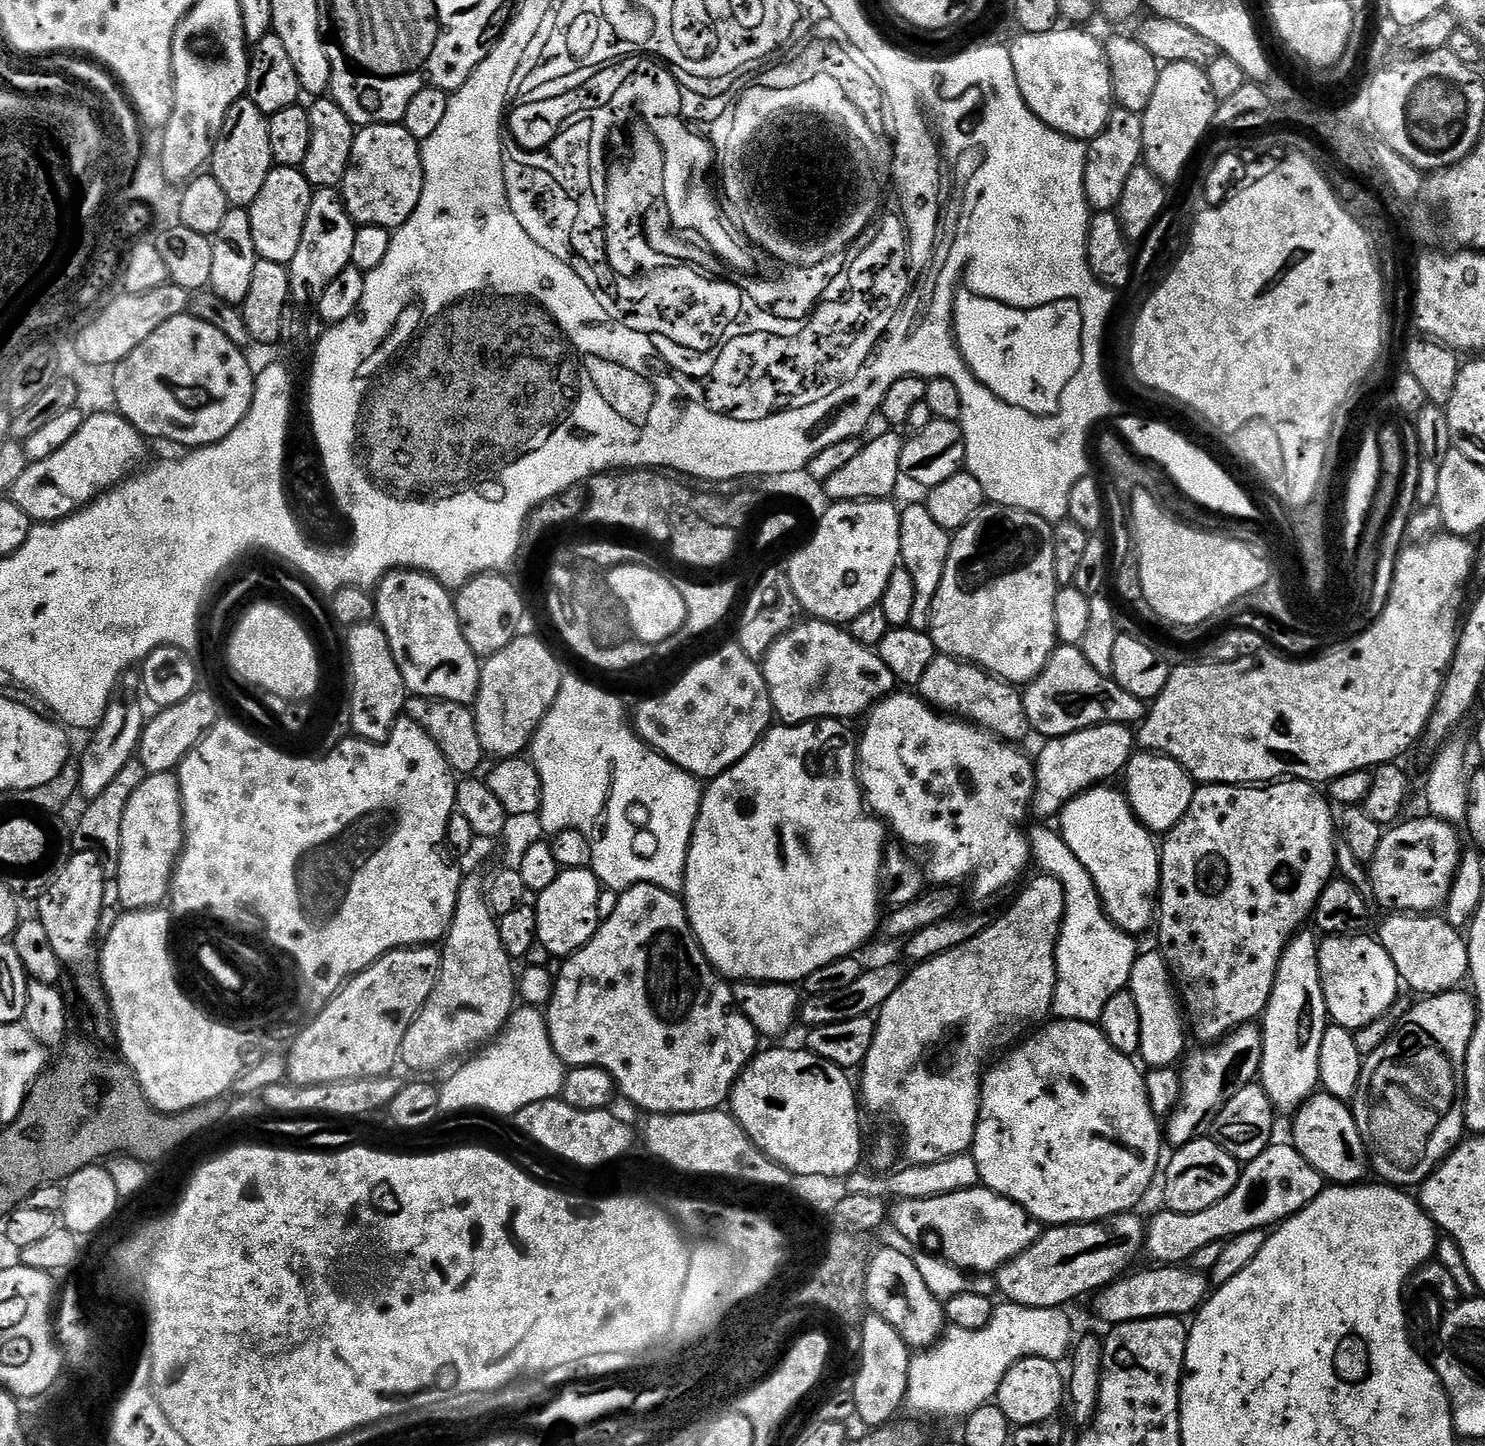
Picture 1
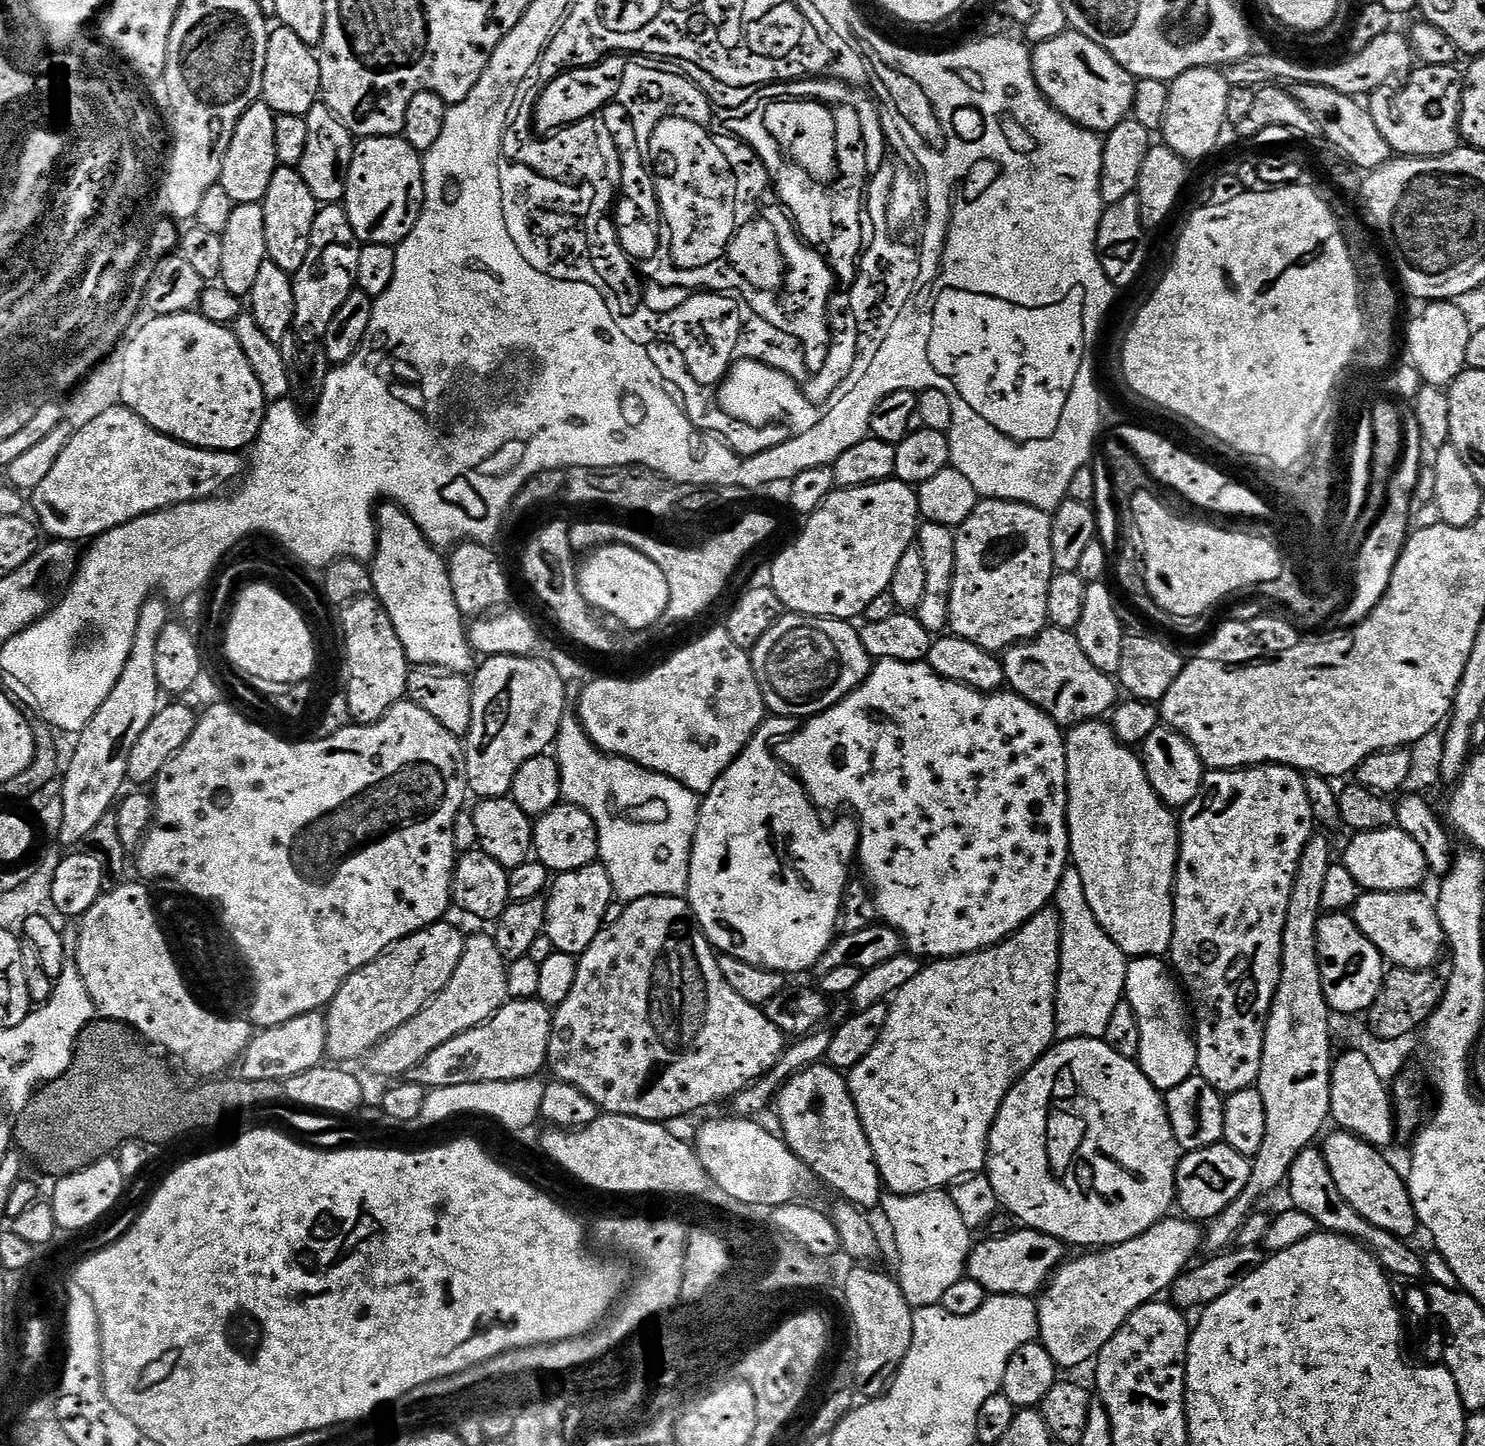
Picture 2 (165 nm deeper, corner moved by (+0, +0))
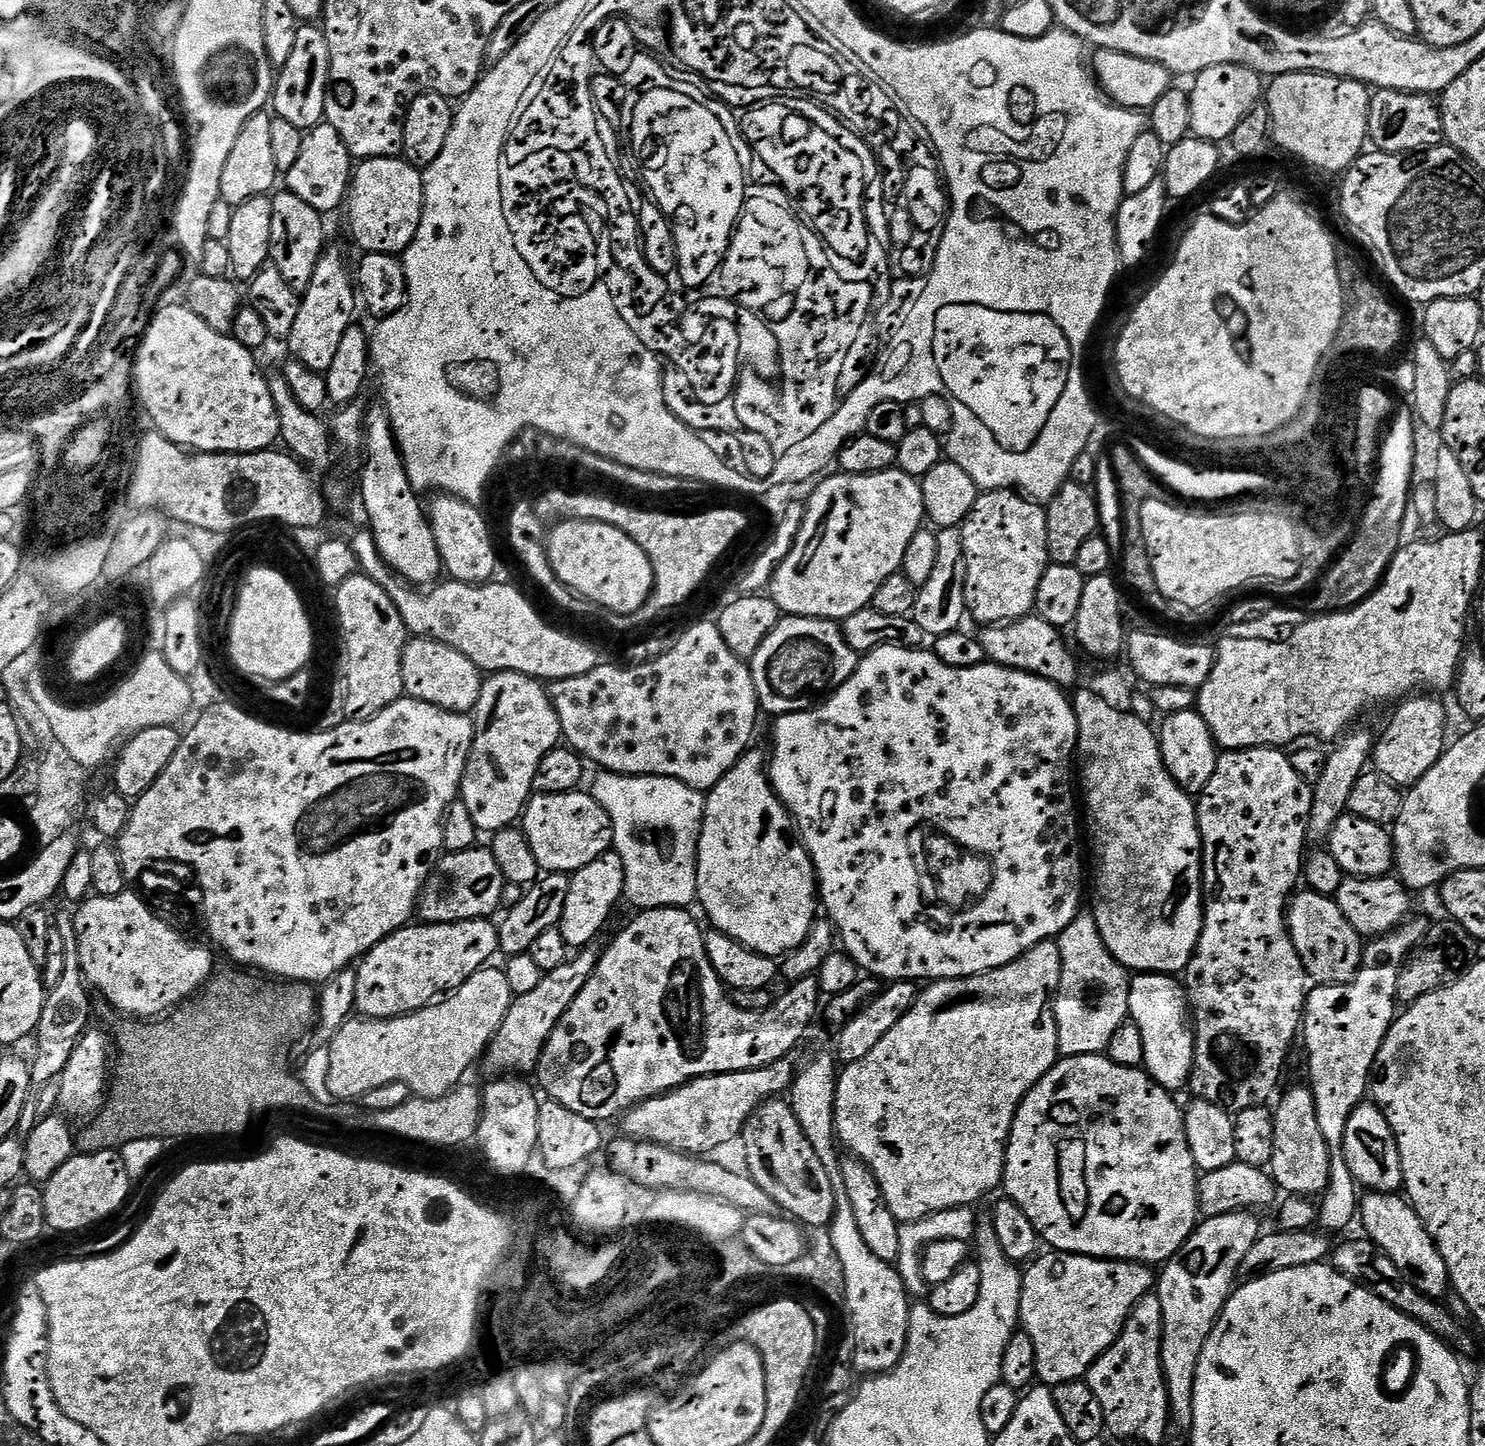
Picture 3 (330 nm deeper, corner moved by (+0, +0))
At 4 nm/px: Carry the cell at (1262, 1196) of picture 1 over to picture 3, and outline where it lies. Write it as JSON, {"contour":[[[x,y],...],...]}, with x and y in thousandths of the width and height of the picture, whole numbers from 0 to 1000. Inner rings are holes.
{"contour":[[[710,864],[704,867],[689,878],[686,918],[696,928],[700,956],[710,959],[732,952],[736,942],[753,925],[763,903],[776,893],[777,880],[764,871],[740,871]]]}

